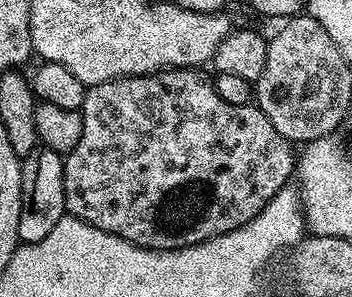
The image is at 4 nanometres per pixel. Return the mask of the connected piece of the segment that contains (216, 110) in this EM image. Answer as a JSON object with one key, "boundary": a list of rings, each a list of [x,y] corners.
{"boundary":[[[202,68],[163,69],[160,73],[147,73],[144,77],[118,77],[100,85],[90,86],[83,100],[83,126],[81,140],[71,153],[66,154],[63,162],[65,175],[65,207],[70,216],[81,219],[93,227],[106,233],[117,235],[126,241],[132,241],[142,249],[184,249],[187,245],[199,245],[203,241],[213,239],[217,235],[225,235],[225,231],[233,231],[249,219],[256,217],[267,206],[269,199],[277,195],[277,191],[288,188],[290,179],[297,169],[297,153],[292,142],[269,123],[269,119],[259,110],[258,104],[238,105],[225,103],[221,95],[217,95],[214,80],[203,74]]]}

